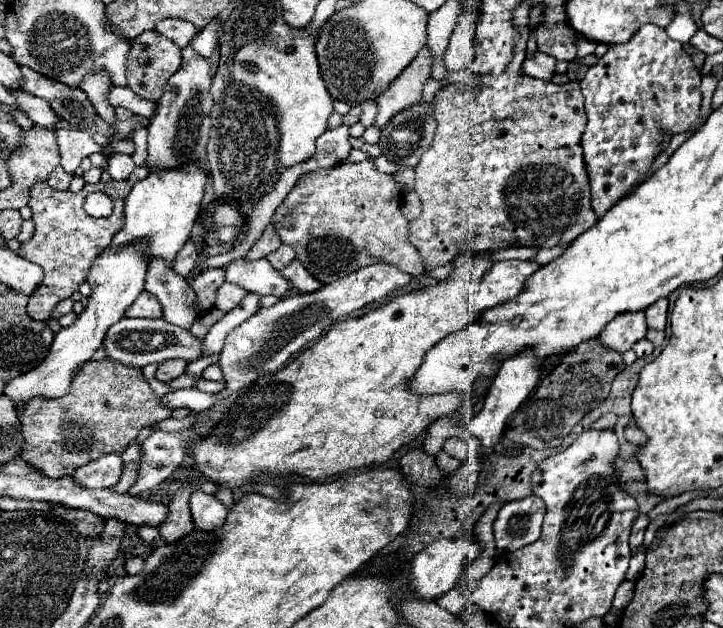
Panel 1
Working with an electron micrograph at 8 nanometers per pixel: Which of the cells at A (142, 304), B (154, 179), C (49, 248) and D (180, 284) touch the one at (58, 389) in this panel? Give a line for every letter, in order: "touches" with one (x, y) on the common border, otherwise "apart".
A: touches (133, 302)
B: touches (134, 240)
C: touches (95, 259)
D: touches (146, 273)

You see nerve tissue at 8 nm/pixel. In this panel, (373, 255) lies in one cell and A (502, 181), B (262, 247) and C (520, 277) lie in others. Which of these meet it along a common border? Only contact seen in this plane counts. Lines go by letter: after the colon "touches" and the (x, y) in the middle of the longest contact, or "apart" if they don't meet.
A: touches (416, 248)
B: touches (276, 232)
C: apart

